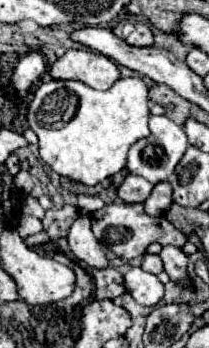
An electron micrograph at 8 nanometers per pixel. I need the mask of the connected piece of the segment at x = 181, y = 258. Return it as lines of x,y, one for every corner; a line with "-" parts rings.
165,245
163,251
159,253
167,275
171,281
183,281
187,277
187,255
173,245

